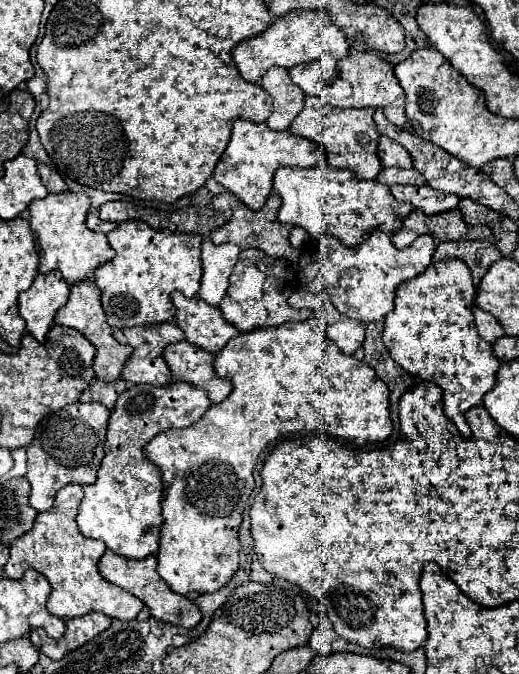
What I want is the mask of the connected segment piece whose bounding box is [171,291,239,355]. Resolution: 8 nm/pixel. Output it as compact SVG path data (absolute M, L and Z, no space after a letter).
M175 291L171 293L171 301L177 307L175 323L183 329L185 339L213 355L217 355L231 337L235 337L239 331L223 319L223 313L219 307L207 305L199 297L183 297L183 293Z

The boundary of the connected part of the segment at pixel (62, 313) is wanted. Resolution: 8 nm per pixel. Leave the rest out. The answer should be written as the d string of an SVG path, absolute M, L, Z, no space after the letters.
M85 281L79 285L71 287L71 295L69 301L63 309L59 309L59 313L55 315L55 323L57 325L65 325L65 327L73 327L77 329L81 335L85 335L97 349L95 359L93 359L93 371L95 371L95 379L97 381L117 381L121 377L121 371L131 355L131 345L121 345L115 337L111 327L105 321L105 311L101 307L101 297L99 297L99 289L93 281Z

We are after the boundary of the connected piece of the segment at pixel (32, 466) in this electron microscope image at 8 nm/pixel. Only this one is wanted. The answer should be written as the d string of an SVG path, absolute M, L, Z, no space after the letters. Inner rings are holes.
M73 403L65 409L47 415L35 429L35 439L27 447L27 479L31 483L29 503L33 509L49 511L55 499L55 493L69 485L79 483L87 485L97 479L97 469L103 459L103 443L105 443L105 429L109 419L109 409L101 403ZM83 429L83 431L79 431Z

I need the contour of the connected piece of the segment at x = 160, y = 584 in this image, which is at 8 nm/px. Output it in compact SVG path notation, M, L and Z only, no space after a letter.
M105 551L103 557L99 559L99 573L123 587L125 591L137 595L151 611L151 617L159 619L159 621L167 621L167 623L173 623L173 625L183 625L183 627L195 627L199 621L201 621L201 611L199 607L185 595L179 595L175 591L171 591L171 587L157 575L155 571L157 567L157 557L155 555L147 555L145 559L127 559L127 557L121 557L121 555L115 555L113 551Z

